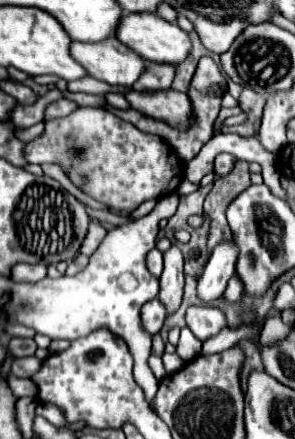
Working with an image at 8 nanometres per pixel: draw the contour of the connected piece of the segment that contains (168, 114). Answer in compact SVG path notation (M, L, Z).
M169 89L157 95L139 95L137 91L127 91L125 99L133 109L167 123L177 131L189 131L195 125L195 111L187 93Z

